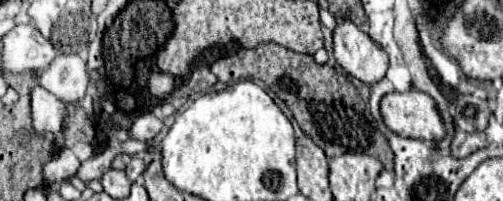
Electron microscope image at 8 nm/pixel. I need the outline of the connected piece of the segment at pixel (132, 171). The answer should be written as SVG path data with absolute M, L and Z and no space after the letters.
M133 156L133 158L131 158L131 162L129 162L129 164L127 164L127 168L125 168L127 176L129 176L133 182L143 174L143 170L145 170L145 164L143 164L143 160L141 160L141 158L137 158L137 156Z

